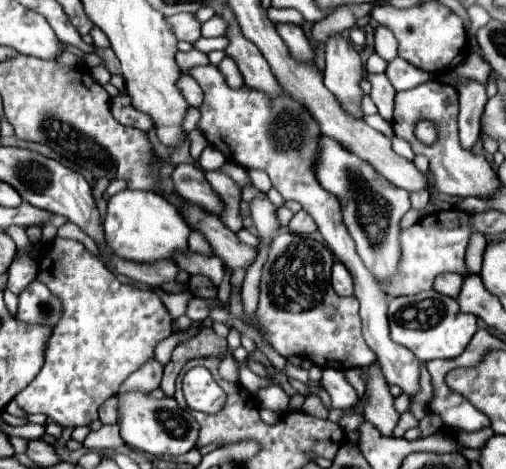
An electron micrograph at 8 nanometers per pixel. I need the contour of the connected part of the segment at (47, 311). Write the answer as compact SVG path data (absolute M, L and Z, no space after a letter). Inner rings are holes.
M32 281L20 295L16 317L24 323L54 327L62 317L62 301L54 293L50 293L46 285L42 285L40 281Z

